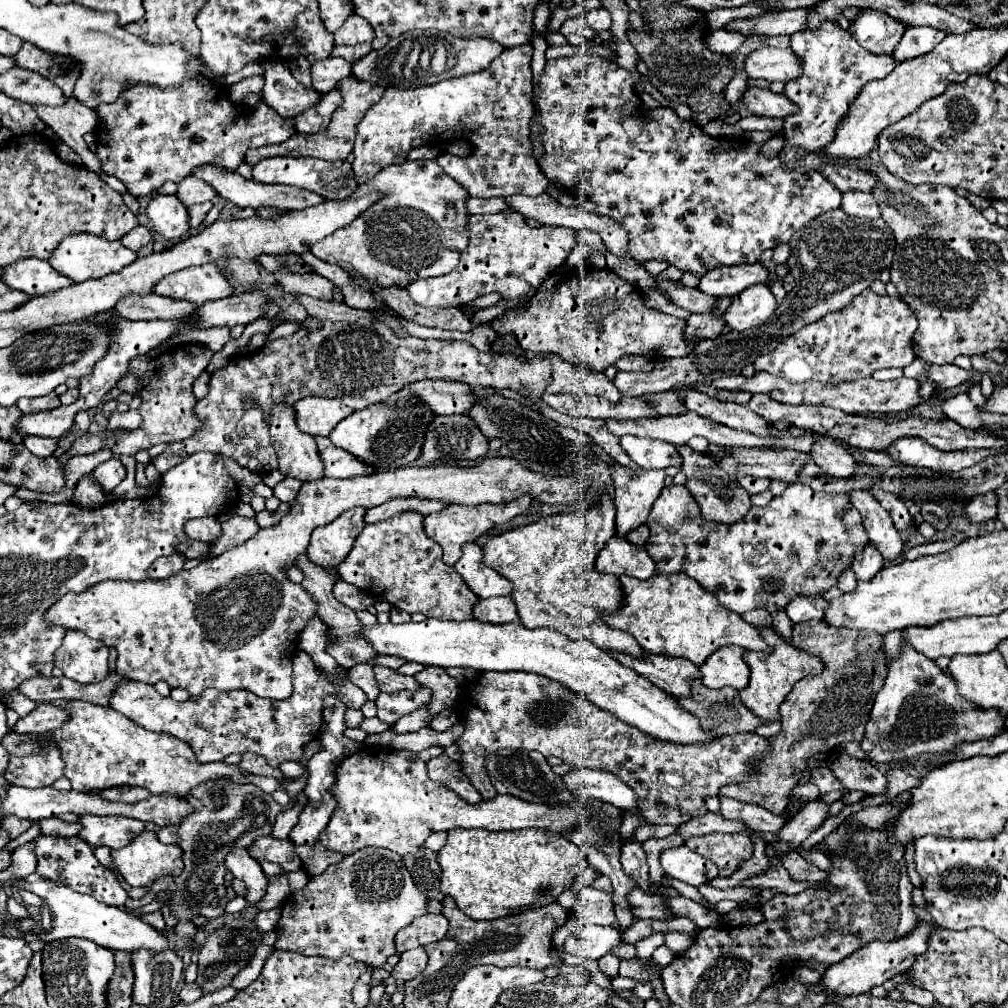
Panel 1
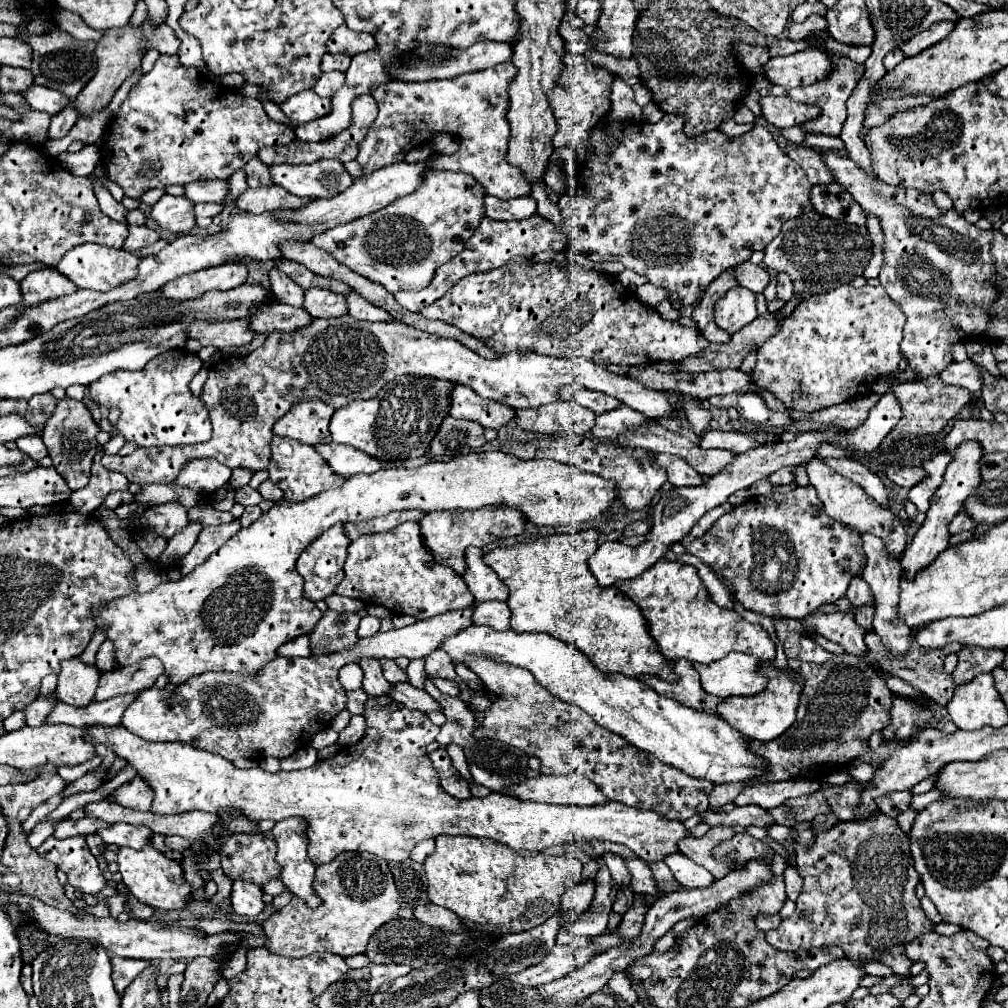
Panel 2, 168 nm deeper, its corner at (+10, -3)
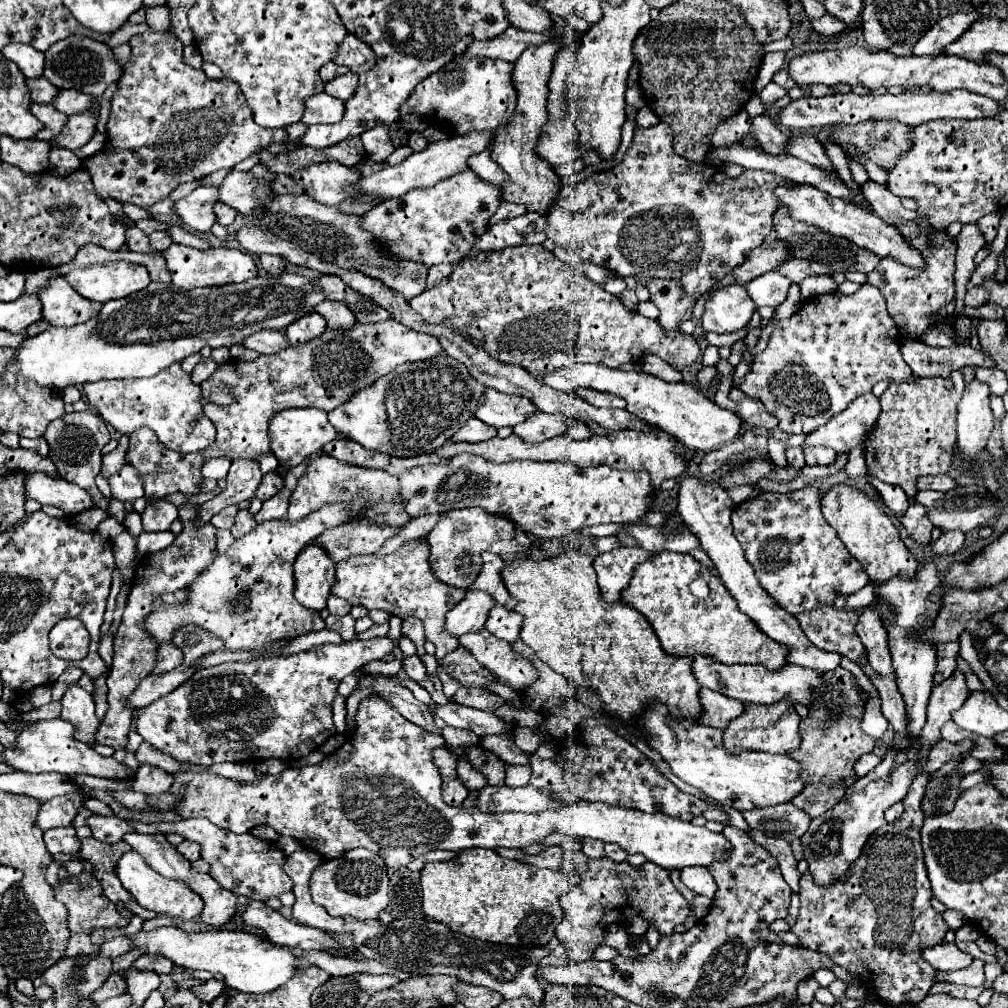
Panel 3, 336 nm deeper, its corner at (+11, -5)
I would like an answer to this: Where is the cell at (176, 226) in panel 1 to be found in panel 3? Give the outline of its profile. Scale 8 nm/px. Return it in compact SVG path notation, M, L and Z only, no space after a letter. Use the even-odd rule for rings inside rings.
M196 187L192 193L174 203L174 213L192 231L206 233L216 223L212 205L216 203L216 187Z

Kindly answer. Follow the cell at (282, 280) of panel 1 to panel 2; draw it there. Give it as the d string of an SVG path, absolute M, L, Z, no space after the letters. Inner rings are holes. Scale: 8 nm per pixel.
M307 289L307 313L311 317L341 317L347 315L347 301L343 295L337 295L329 289Z

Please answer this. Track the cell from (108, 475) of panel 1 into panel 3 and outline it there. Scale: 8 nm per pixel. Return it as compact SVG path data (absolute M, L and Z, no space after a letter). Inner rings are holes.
M124 465L118 473L110 475L108 483L112 489L112 499L116 499L116 501L122 501L122 503L134 501L144 495L142 481L140 481L138 473L134 471L134 467L130 467L130 465Z

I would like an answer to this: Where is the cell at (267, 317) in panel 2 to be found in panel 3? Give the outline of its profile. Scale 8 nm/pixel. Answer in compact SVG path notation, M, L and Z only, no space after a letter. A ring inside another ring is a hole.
M310 313L288 325L284 329L284 335L286 341L290 341L290 345L300 345L304 341L310 341L312 337L318 337L320 333L324 333L324 329L326 329L324 317L320 317L318 313Z

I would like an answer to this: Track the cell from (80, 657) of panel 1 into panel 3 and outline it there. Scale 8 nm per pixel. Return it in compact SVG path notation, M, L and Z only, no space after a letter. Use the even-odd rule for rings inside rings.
M72 683L62 697L62 719L76 727L76 737L84 743L94 743L94 733L98 729L98 719L94 715L92 695L86 693L78 683Z

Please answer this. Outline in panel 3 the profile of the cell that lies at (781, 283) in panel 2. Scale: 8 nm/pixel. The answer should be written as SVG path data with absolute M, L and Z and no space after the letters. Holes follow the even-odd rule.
M790 259L788 263L782 263L780 267L776 267L778 273L782 273L784 277L788 277L792 283L800 283L806 277L814 275L814 273L830 273L828 267L824 267L822 263L810 263L804 259Z

